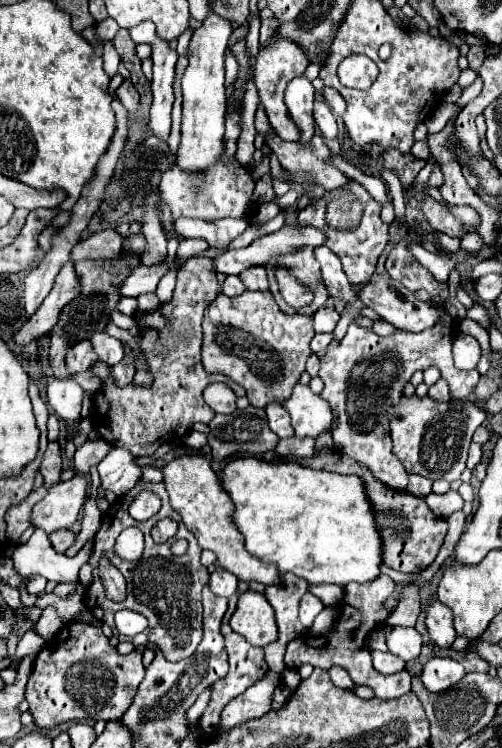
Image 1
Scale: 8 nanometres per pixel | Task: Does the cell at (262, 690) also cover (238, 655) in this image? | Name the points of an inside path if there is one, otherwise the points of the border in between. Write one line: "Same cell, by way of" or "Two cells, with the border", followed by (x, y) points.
Two cells, with the border (218, 733), (218, 724), (225, 705), (235, 699), (236, 696), (244, 693), (259, 679), (262, 679), (268, 670)

